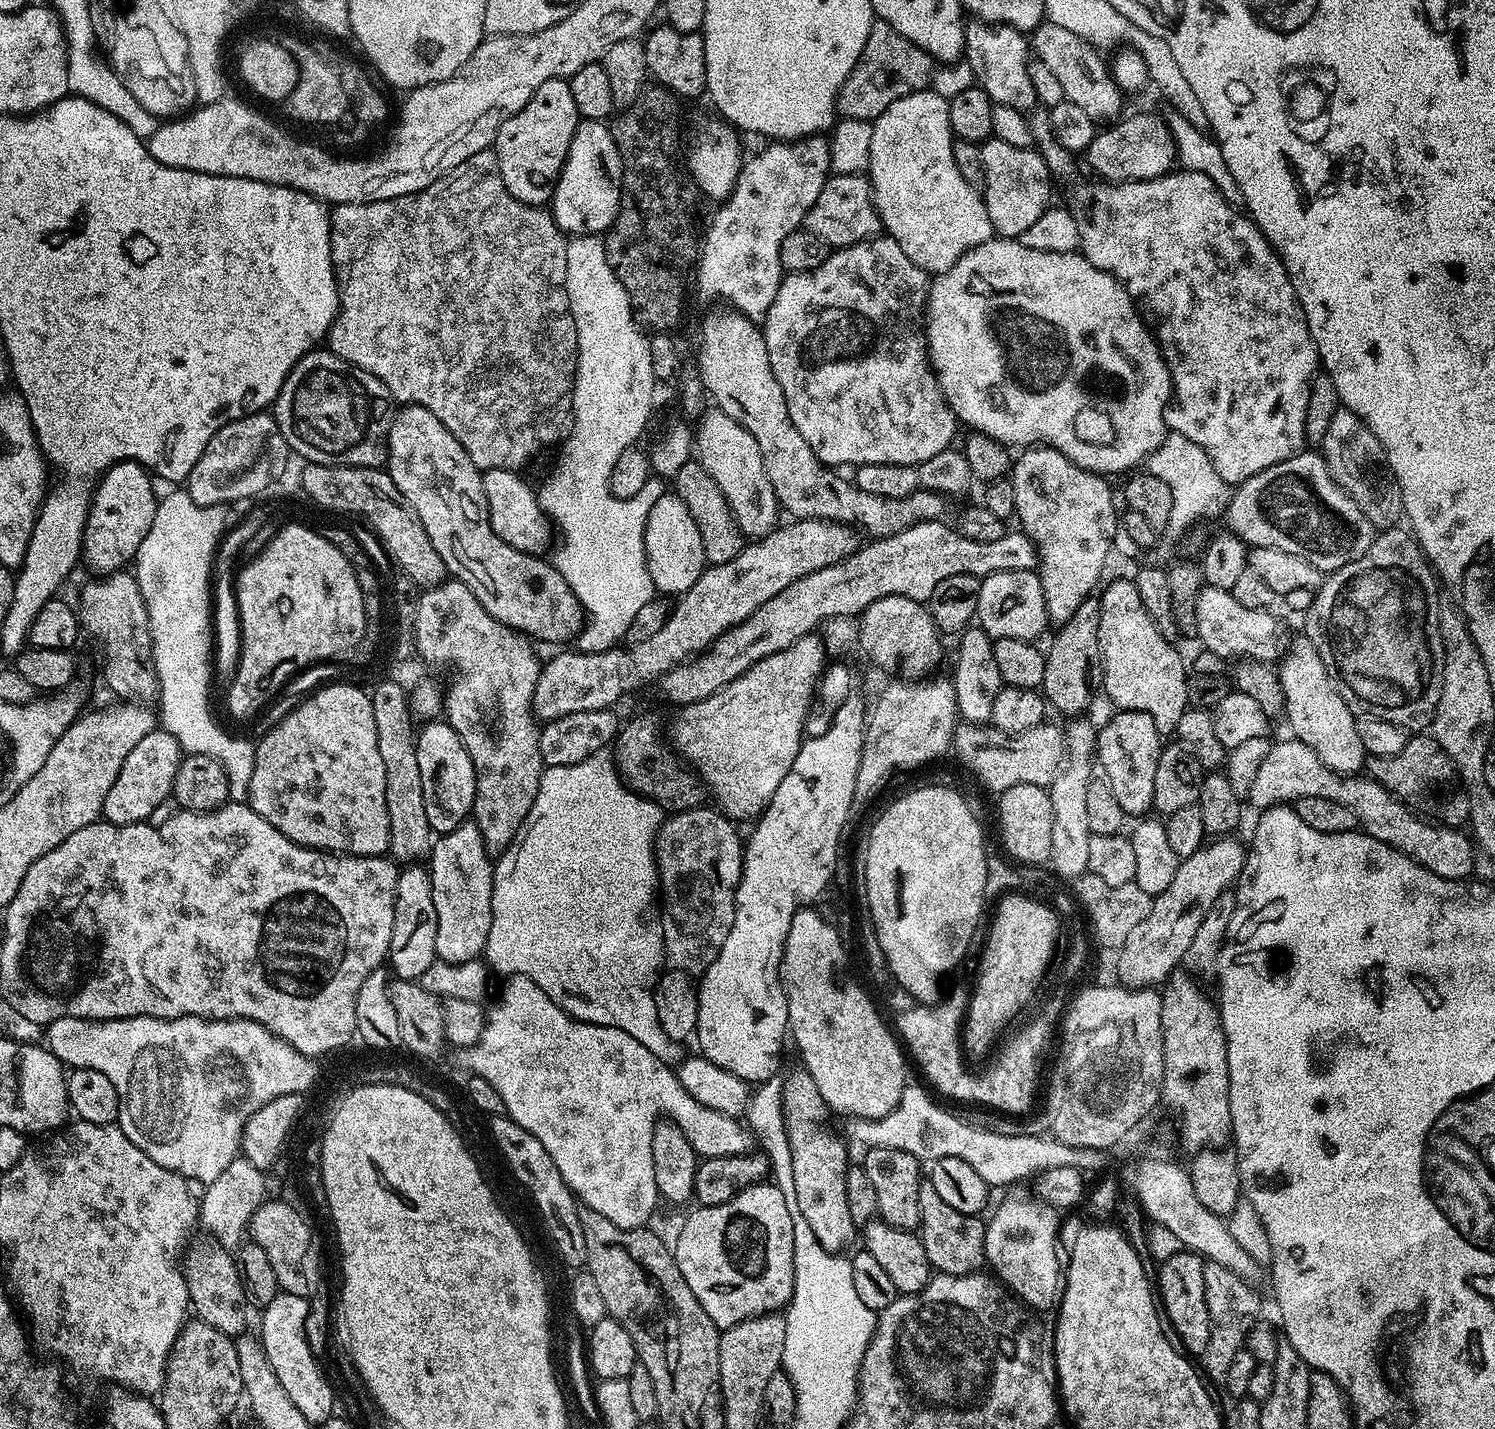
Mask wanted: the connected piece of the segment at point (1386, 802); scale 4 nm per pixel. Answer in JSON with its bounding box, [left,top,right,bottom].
[1246,738,1476,881]

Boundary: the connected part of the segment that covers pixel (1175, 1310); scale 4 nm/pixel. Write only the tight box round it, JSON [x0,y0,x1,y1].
[1154,1250,1210,1358]

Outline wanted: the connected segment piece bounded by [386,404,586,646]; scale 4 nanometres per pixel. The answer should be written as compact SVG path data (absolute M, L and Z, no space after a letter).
M410 404L401 407L393 415L387 442L387 474L394 486L402 490L406 502L414 506L434 550L438 550L442 558L447 575L470 586L474 598L482 602L482 606L495 620L524 633L533 641L545 640L548 644L560 644L556 646L567 645L564 644L567 640L575 641L586 623L584 607L578 602L574 590L570 590L566 578L562 578L555 564L539 555L514 550L514 546L502 542L502 538L494 534L488 521L484 477L481 469L476 468L474 462L470 462L470 454L462 450L458 438L454 438L454 434L450 434L450 430L446 430L446 426L442 426L442 422L434 418L434 414L430 414L430 410Z

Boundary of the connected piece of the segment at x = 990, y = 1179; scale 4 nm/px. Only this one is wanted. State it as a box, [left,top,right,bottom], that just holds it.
[849,1083,1060,1187]

